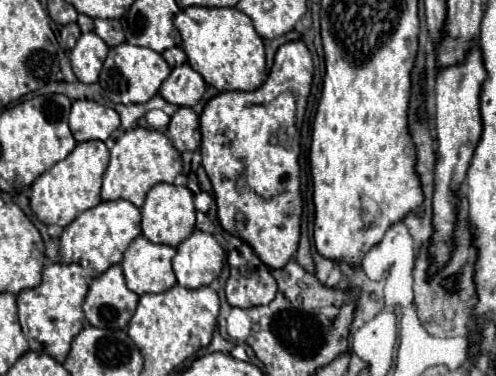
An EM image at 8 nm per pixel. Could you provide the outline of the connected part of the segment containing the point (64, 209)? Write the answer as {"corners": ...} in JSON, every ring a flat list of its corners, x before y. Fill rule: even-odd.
{"corners":[[89,140,75,146,75,150,51,170,41,174,33,186,29,204,33,214,43,224,69,226,83,210,89,210,101,202,101,178,109,164,109,150,101,140]]}

